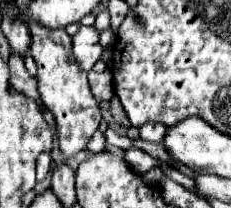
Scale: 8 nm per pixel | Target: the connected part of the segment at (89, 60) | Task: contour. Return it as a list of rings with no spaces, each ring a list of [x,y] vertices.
[[[80,27],[80,31],[72,37],[72,53],[82,71],[90,71],[92,65],[100,59],[102,47],[98,43],[96,27]]]

